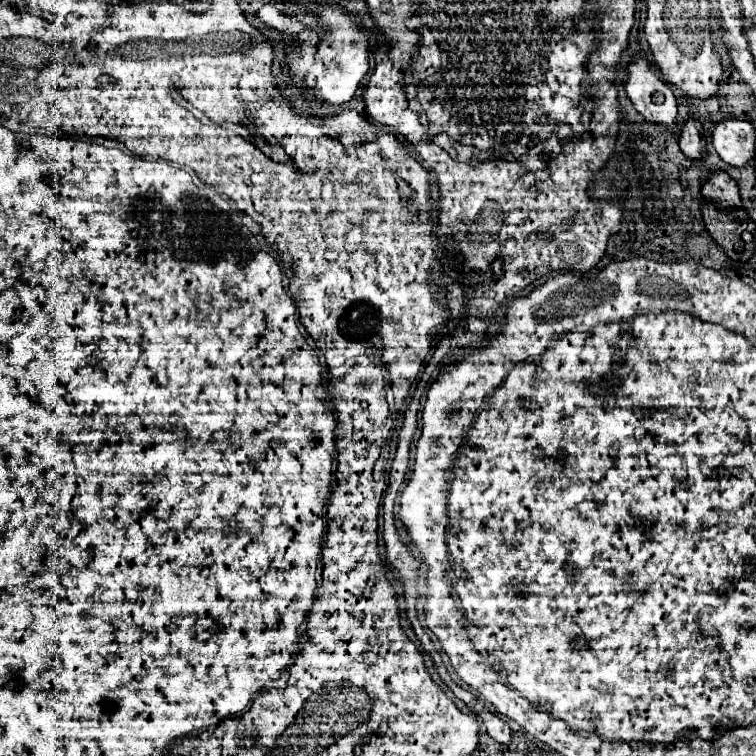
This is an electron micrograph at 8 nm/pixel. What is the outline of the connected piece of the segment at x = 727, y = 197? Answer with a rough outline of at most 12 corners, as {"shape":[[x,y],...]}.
{"shape":[[722,169],[702,183],[702,197],[722,209],[742,205],[736,181]]}

